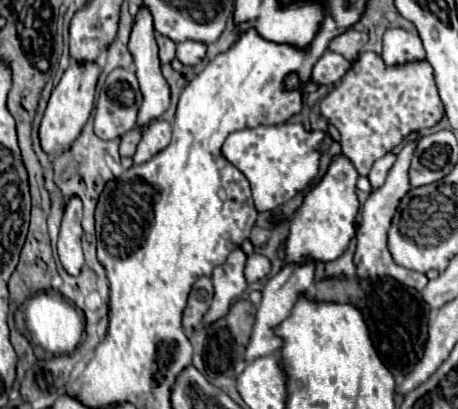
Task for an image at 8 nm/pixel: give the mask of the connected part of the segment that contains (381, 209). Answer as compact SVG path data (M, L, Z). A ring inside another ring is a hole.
M408 140L404 144L404 148L400 150L392 170L388 172L388 178L384 182L382 188L374 190L370 194L370 198L366 200L366 204L362 206L362 222L360 222L360 228L358 228L358 234L356 234L356 254L354 254L354 262L358 266L356 274L360 278L370 278L370 276L392 276L396 278L398 282L410 286L410 288L416 288L418 292L422 292L422 288L428 284L428 278L422 274L422 272L410 272L408 268L402 268L398 264L394 264L394 258L390 256L388 248L386 248L386 232L390 228L390 222L392 222L392 216L402 200L402 196L406 196L406 192L412 188L410 186L410 176L408 176L408 170L410 170L410 162L412 162L412 156L414 156L414 148L416 148L418 140Z

